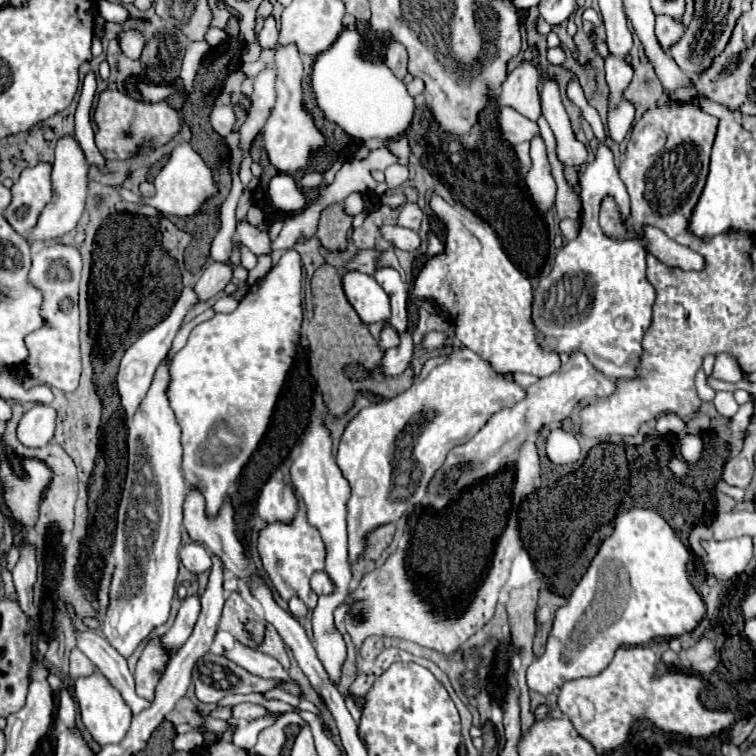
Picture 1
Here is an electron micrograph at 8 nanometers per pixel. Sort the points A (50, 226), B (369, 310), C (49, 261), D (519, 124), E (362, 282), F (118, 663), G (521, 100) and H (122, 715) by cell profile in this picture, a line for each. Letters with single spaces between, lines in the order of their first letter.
A
B E
C
D
F
G
H

